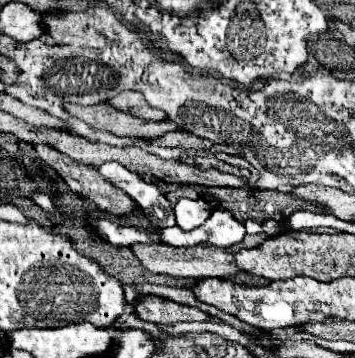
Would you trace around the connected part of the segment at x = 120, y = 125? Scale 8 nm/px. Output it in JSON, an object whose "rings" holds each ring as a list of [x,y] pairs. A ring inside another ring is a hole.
{"rings":[[[108,103],[102,105],[88,105],[88,107],[78,107],[78,105],[70,105],[66,107],[72,111],[72,115],[76,115],[78,119],[86,121],[92,127],[102,127],[108,129],[116,135],[130,135],[130,137],[144,137],[144,139],[156,139],[162,137],[170,131],[180,131],[180,127],[172,121],[146,121],[128,113],[122,113],[118,109],[114,109]]]}

